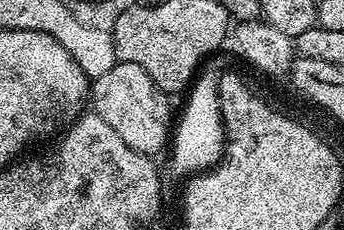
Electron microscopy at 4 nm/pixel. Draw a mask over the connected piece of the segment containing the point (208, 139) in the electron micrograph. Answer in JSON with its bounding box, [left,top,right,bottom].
[171,53,229,177]

